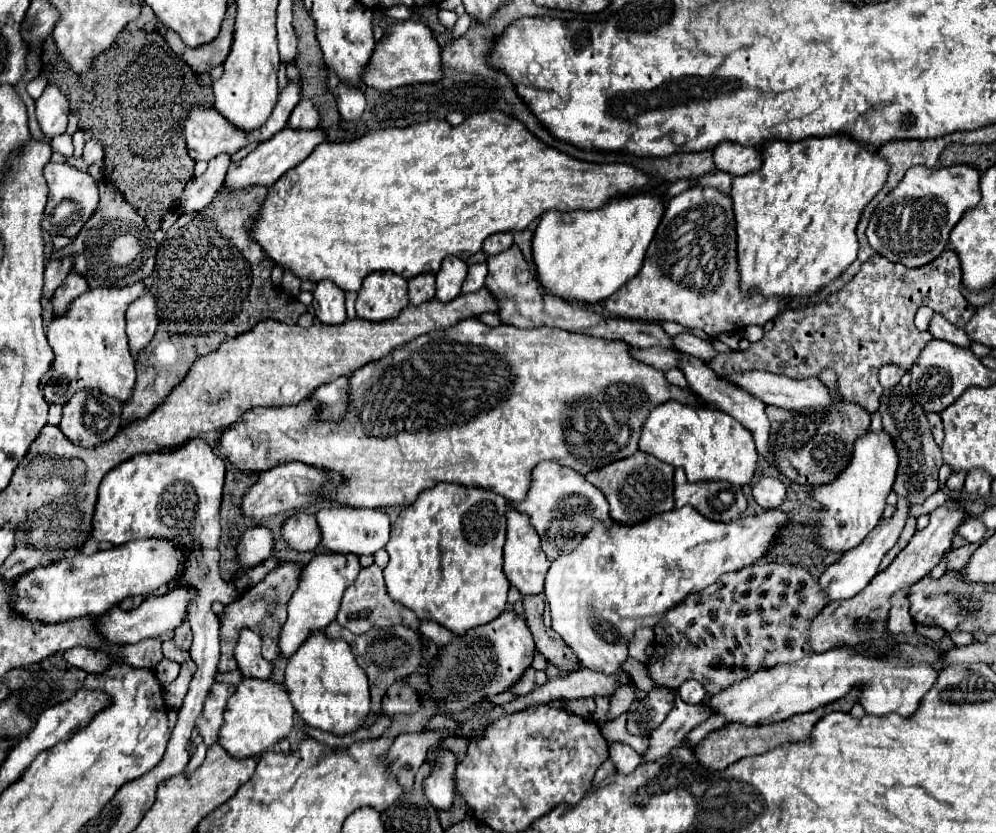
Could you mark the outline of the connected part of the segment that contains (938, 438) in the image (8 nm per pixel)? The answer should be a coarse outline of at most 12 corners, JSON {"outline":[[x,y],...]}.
{"outline":[[928,413],[936,445],[942,445],[942,419],[938,413]]}

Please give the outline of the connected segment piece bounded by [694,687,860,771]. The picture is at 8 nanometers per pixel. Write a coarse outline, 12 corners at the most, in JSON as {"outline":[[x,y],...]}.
{"outline":[[846,697],[782,723],[726,725],[696,747],[704,769],[728,765],[794,741],[806,741],[826,711],[850,711]]}

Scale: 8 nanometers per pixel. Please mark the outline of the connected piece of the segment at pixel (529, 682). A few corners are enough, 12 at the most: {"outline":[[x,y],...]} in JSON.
{"outline":[[530,669],[512,687],[518,695],[528,695],[548,681],[544,671]]}

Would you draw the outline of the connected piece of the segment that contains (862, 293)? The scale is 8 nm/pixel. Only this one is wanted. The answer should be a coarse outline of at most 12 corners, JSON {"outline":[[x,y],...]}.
{"outline":[[872,255],[840,291],[782,311],[718,375],[838,373],[870,413],[884,363],[930,339],[920,307],[964,327],[960,259],[920,269]]}

